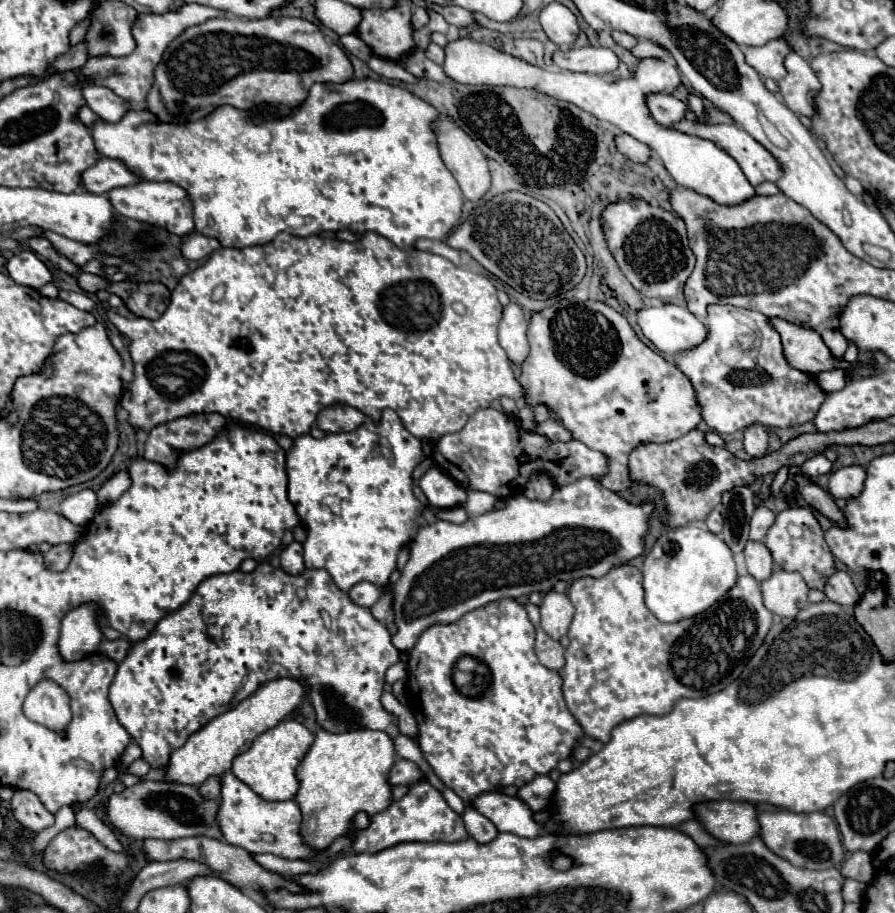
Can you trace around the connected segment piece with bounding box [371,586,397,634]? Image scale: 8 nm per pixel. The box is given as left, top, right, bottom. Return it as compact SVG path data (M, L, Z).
M387 586L381 594L381 598L371 606L371 614L389 628L391 634L397 632L397 626L395 626L395 612L393 612L393 592L391 588Z

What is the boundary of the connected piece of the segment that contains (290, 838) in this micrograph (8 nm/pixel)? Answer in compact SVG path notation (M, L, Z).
M231 772L221 776L221 796L219 796L219 810L217 810L217 824L223 838L233 844L241 846L251 854L275 854L281 858L307 858L313 856L313 850L301 842L299 824L301 812L295 800L287 802L267 802L257 796L251 788L247 788L237 776Z

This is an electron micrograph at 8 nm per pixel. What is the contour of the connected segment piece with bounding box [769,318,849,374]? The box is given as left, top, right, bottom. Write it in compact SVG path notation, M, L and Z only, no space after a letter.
M769 318L771 326L779 332L781 342L783 342L783 352L795 368L803 372L823 372L823 370L833 370L833 368L843 368L847 370L849 364L845 360L835 360L821 340L819 332L783 318Z

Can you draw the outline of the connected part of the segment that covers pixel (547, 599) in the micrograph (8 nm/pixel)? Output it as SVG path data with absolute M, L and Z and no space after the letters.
M549 590L543 596L543 602L539 606L541 610L541 628L553 638L559 640L567 634L567 628L573 620L575 608L567 594L559 594L555 590Z

